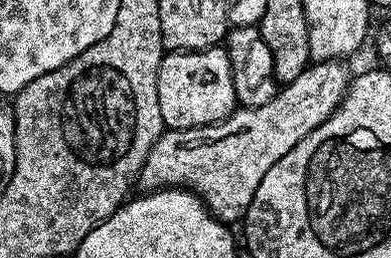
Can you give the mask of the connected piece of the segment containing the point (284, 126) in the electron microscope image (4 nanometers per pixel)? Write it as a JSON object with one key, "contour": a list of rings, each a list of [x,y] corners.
{"contour":[[[342,59],[320,60],[312,63],[300,76],[293,78],[293,82],[282,85],[276,91],[274,98],[269,102],[265,102],[265,106],[257,106],[256,108],[236,107],[230,116],[227,116],[224,120],[218,120],[216,124],[206,124],[200,128],[167,128],[157,138],[157,142],[149,150],[149,154],[145,158],[143,168],[137,177],[138,187],[143,187],[140,188],[143,190],[158,190],[161,188],[177,188],[182,186],[186,191],[194,192],[206,204],[208,210],[215,215],[217,220],[224,222],[232,222],[231,220],[235,220],[235,222],[242,221],[253,202],[253,194],[257,194],[257,186],[261,186],[261,178],[265,178],[265,174],[269,174],[269,166],[273,166],[281,158],[285,158],[285,154],[289,154],[289,150],[293,150],[293,146],[297,146],[297,142],[301,142],[301,138],[305,138],[314,128],[321,126],[321,122],[328,120],[335,112],[335,109],[339,107],[339,103],[343,100],[343,97],[347,95],[347,90],[353,76],[352,73],[347,73],[347,68],[343,64],[346,63]]]}

